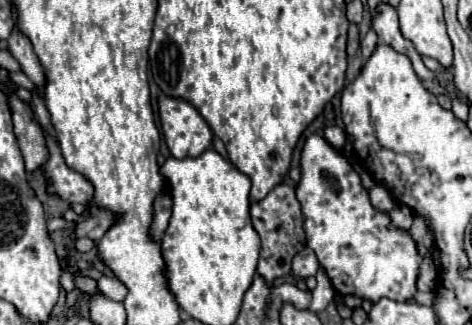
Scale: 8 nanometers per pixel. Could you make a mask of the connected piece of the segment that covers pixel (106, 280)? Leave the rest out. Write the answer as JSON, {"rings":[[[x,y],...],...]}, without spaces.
{"rings":[[[102,275],[96,283],[98,283],[98,293],[106,295],[112,301],[122,301],[124,295],[126,295],[126,287],[118,279],[114,279],[114,277]]]}

